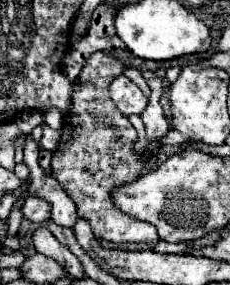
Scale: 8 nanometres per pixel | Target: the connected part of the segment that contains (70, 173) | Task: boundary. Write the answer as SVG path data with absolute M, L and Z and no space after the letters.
M93 53L85 63L83 71L73 83L73 107L63 117L61 143L53 153L51 171L53 177L63 185L67 195L75 201L77 213L91 223L97 239L107 239L113 243L151 243L159 241L157 229L153 225L139 221L121 213L111 203L111 187L131 183L141 175L143 163L137 161L133 153L133 143L137 141L135 129L125 115L109 99L109 83L123 73L127 65L113 55Z

